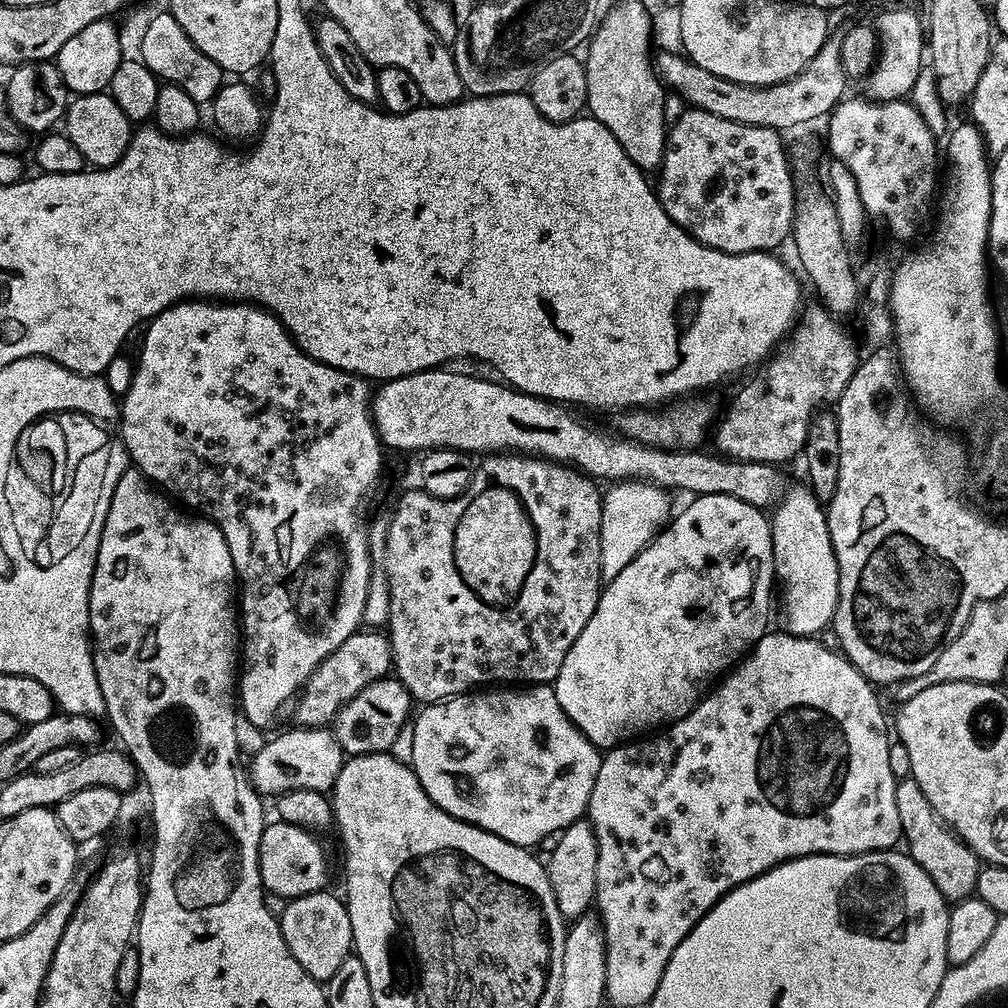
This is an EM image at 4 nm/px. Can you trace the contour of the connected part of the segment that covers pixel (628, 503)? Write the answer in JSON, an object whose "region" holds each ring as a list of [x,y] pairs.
{"region":[[[622,480],[603,493],[602,526],[600,527],[600,578],[607,582],[618,578],[626,566],[669,523],[673,515],[672,500],[667,491],[642,480]]]}

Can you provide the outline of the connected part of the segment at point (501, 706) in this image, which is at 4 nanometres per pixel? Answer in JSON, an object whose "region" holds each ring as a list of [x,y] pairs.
{"region":[[[552,684],[504,686],[499,690],[469,690],[461,695],[452,696],[449,700],[437,700],[435,704],[421,707],[419,710],[421,712],[415,713],[412,724],[414,754],[410,767],[416,773],[422,790],[426,790],[428,797],[446,814],[459,820],[465,820],[467,824],[473,824],[475,828],[486,830],[506,842],[517,844],[519,848],[531,849],[533,846],[539,845],[542,838],[563,832],[574,821],[581,819],[587,813],[590,794],[594,790],[594,778],[598,778],[602,752],[577,730],[574,722],[570,722],[566,710],[562,710],[562,706],[558,702],[556,689]]]}

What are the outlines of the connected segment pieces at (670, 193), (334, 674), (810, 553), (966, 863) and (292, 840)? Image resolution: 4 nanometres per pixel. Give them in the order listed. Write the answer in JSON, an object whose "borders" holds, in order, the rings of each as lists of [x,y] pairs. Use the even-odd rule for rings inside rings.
{"borders":[[[[689,107],[688,112],[680,112],[676,123],[667,129],[664,142],[664,163],[659,169],[660,188],[658,184],[658,195],[660,205],[666,210],[668,217],[673,220],[683,232],[689,232],[700,244],[708,248],[742,254],[743,252],[768,252],[776,250],[776,247],[785,239],[789,239],[792,225],[794,223],[794,209],[796,207],[796,193],[792,182],[792,169],[790,167],[789,153],[784,153],[784,144],[780,141],[781,133],[775,128],[755,128],[749,124],[738,122],[726,122],[726,118],[718,118],[718,114],[706,114],[706,110]]],[[[357,630],[357,632],[353,634],[353,636],[346,638],[346,642],[342,642],[342,646],[338,646],[338,650],[331,652],[330,655],[328,655],[328,657],[325,658],[323,662],[310,674],[310,678],[308,679],[308,681],[306,681],[306,683],[304,683],[302,691],[295,697],[294,705],[296,704],[296,709],[293,710],[292,716],[296,720],[293,721],[295,721],[295,723],[301,728],[322,728],[331,725],[336,719],[338,710],[342,710],[342,706],[346,706],[346,702],[350,702],[350,698],[354,698],[354,694],[358,694],[366,686],[370,686],[370,682],[385,679],[385,677],[389,675],[391,667],[392,647],[390,646],[387,635],[385,635],[385,633],[380,630]]],[[[808,486],[789,487],[771,513],[775,579],[784,587],[783,627],[793,636],[819,637],[836,613],[836,559],[828,537],[828,518]]],[[[897,779],[894,790],[894,803],[898,806],[898,822],[900,835],[906,845],[906,851],[926,874],[930,874],[930,882],[938,886],[938,890],[949,902],[965,900],[973,895],[978,882],[978,874],[982,867],[980,857],[961,842],[960,837],[940,819],[940,815],[926,802],[926,794],[922,794],[922,786],[914,779]]],[[[281,820],[267,823],[259,838],[259,874],[265,891],[287,900],[321,891],[327,885],[328,856],[319,840],[296,824]]]]}

